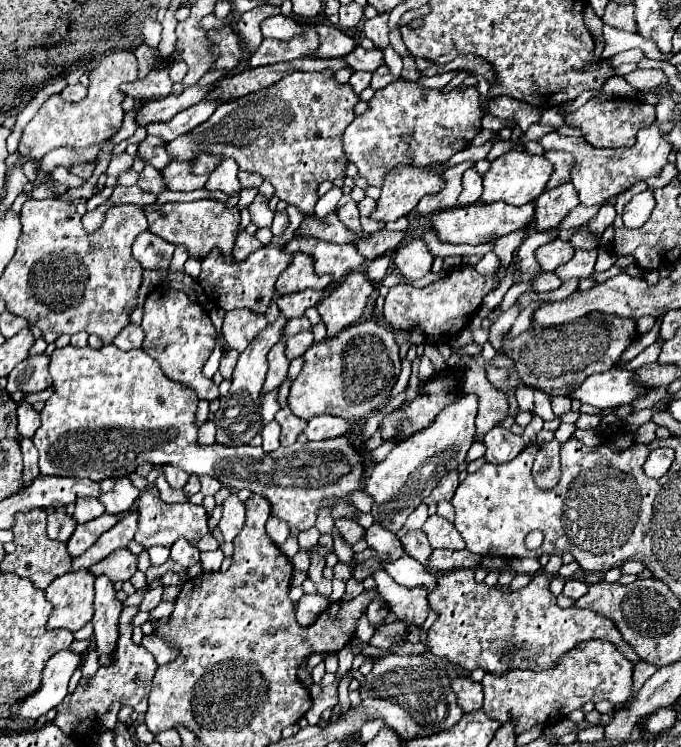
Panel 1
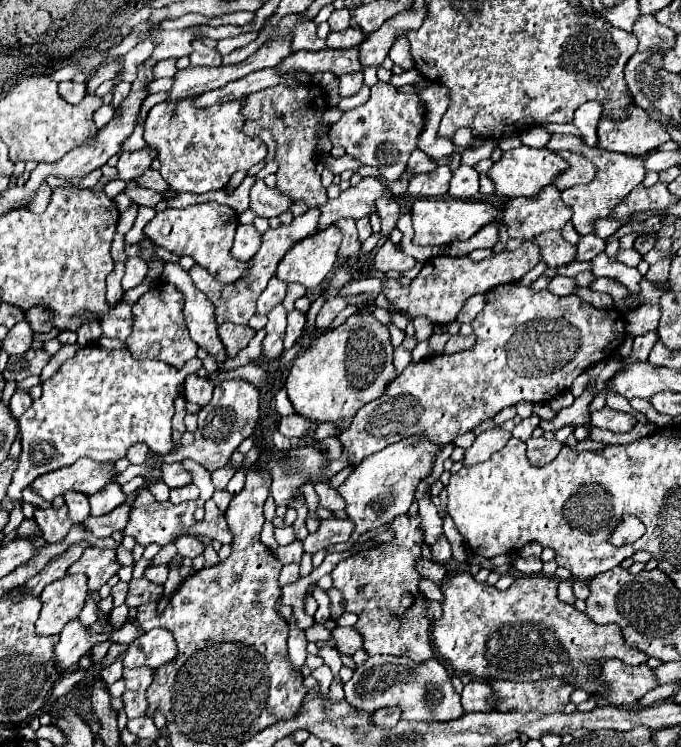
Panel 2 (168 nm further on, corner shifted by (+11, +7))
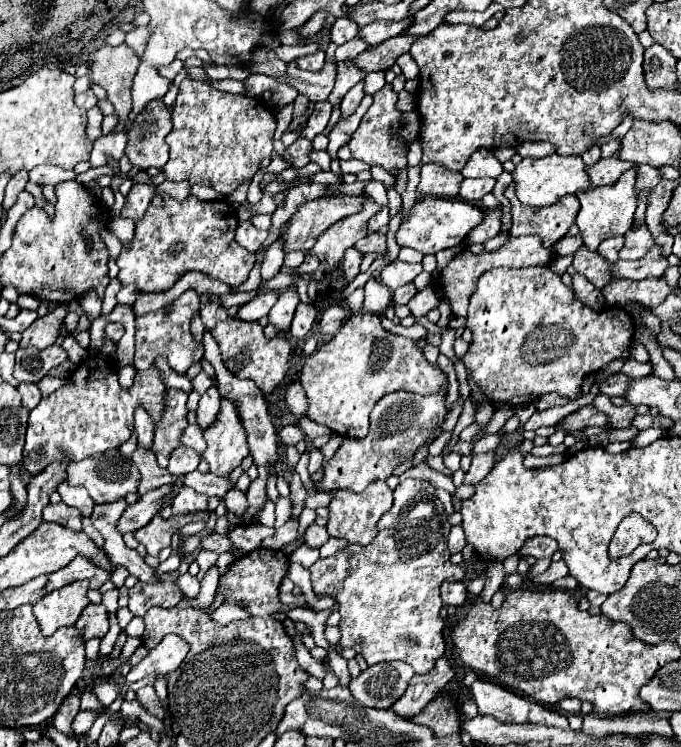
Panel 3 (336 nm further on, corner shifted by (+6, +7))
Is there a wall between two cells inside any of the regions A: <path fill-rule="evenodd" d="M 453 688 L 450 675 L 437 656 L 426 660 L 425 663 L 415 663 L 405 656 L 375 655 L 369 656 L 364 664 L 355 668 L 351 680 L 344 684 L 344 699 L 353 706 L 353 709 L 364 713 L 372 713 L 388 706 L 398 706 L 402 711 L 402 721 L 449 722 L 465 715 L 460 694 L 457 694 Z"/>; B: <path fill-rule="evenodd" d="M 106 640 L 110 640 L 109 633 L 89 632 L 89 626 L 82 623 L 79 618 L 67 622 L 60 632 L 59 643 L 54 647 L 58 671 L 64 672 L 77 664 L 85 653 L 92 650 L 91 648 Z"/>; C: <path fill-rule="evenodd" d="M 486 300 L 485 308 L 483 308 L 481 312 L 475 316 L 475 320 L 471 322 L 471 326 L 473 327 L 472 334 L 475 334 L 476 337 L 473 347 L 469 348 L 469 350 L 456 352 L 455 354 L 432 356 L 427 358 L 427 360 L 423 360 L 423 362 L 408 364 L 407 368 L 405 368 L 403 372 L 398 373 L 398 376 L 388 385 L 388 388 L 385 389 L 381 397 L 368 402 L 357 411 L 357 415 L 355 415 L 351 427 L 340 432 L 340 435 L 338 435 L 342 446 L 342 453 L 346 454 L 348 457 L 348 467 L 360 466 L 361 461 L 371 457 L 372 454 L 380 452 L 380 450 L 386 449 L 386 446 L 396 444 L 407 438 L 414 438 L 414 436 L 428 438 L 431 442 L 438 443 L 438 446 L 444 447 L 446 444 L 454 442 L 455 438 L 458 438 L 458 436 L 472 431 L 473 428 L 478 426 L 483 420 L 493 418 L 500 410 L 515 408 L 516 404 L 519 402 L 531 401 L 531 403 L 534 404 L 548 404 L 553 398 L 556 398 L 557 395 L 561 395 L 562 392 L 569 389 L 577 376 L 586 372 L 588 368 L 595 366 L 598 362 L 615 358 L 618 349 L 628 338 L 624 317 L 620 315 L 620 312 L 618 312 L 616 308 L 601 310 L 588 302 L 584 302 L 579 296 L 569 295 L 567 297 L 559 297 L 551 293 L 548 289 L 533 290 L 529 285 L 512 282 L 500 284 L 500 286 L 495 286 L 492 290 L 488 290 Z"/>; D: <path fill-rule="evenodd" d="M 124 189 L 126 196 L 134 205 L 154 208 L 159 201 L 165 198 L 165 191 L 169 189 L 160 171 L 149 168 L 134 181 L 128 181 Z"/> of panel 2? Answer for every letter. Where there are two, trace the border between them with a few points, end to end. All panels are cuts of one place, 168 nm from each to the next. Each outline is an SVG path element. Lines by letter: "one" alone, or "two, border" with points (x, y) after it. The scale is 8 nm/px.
A: one
B: one
C: one
D: two, border (135, 180), (135, 183), (141, 187), (164, 192)

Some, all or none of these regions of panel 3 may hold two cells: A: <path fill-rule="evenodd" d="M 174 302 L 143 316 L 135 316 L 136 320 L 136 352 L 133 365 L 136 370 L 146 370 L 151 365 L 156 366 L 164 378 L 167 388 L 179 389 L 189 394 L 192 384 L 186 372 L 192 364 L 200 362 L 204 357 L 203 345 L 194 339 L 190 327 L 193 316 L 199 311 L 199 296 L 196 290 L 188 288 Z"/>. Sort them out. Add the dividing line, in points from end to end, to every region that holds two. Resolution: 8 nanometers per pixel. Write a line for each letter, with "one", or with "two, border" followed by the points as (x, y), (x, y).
A: two, border (153, 365), (161, 356), (173, 371), (185, 375)

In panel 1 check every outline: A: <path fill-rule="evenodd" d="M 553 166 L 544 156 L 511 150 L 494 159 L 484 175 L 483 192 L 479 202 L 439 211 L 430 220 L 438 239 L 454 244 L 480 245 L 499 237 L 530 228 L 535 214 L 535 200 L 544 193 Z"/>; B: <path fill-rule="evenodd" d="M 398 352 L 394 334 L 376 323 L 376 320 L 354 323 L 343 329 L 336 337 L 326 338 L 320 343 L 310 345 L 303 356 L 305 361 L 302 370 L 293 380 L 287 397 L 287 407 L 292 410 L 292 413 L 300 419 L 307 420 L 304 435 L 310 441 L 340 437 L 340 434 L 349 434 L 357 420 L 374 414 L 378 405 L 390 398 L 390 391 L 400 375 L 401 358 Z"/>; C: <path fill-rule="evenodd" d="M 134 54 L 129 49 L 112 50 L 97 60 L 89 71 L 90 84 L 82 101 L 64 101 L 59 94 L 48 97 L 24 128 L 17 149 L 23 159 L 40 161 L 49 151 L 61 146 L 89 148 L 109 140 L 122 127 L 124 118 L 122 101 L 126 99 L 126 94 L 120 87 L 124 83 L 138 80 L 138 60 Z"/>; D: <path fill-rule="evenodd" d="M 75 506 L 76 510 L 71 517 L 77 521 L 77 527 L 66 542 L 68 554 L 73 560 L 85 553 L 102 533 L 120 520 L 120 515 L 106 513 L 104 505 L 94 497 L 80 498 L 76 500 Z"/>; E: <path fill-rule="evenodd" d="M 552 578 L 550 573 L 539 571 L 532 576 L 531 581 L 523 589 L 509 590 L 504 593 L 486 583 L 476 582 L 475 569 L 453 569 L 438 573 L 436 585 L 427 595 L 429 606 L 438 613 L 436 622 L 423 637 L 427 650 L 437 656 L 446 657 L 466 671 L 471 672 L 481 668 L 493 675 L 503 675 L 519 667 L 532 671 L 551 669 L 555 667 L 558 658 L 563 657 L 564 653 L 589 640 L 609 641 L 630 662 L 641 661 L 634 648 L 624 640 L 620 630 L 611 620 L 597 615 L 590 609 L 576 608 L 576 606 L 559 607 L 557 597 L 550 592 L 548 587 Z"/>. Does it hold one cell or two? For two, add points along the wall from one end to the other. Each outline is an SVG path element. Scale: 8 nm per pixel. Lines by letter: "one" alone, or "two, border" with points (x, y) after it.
A: two, border (479, 202), (503, 201), (514, 205), (523, 204), (528, 201), (534, 202)
B: two, border (307, 420), (312, 416), (324, 413), (356, 420)
C: one
D: two, border (105, 513), (103, 512), (95, 518), (77, 524)
E: one

